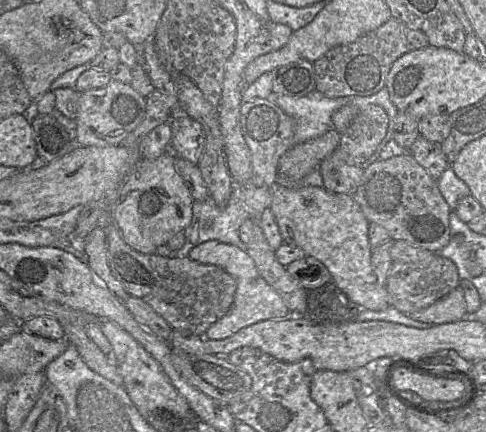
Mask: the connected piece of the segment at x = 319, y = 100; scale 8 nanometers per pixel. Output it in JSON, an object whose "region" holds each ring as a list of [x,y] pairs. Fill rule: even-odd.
{"region":[[[384,87],[383,89],[381,89],[380,91],[371,96],[350,95],[338,98],[327,97],[317,89],[311,91],[310,93],[302,97],[292,97],[272,92],[268,96],[268,100],[276,103],[286,114],[292,117],[294,121],[294,144],[316,138],[318,136],[323,135],[330,129],[332,129],[333,114],[345,105],[355,105],[359,109],[364,109],[365,107],[371,104],[376,104],[381,106],[386,111],[389,117],[388,130],[384,139],[377,146],[375,152],[362,164],[363,168],[367,168],[369,165],[379,160],[382,150],[393,137],[394,127],[396,124],[396,118],[398,114],[398,109],[391,101],[389,92],[386,87]]]}

